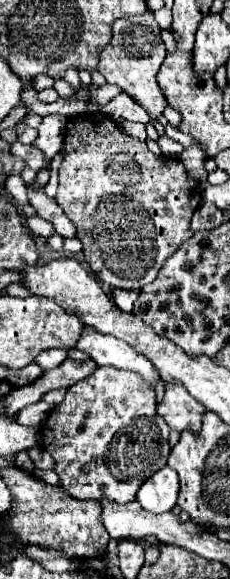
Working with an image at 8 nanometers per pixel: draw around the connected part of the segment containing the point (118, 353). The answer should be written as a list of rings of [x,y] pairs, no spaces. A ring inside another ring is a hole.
[[[84,328],[76,348],[90,354],[98,366],[114,366],[120,370],[136,372],[144,382],[150,384],[150,388],[156,388],[156,384],[160,382],[160,374],[154,364],[150,364],[146,356],[142,356],[122,340],[98,334],[92,328]]]

